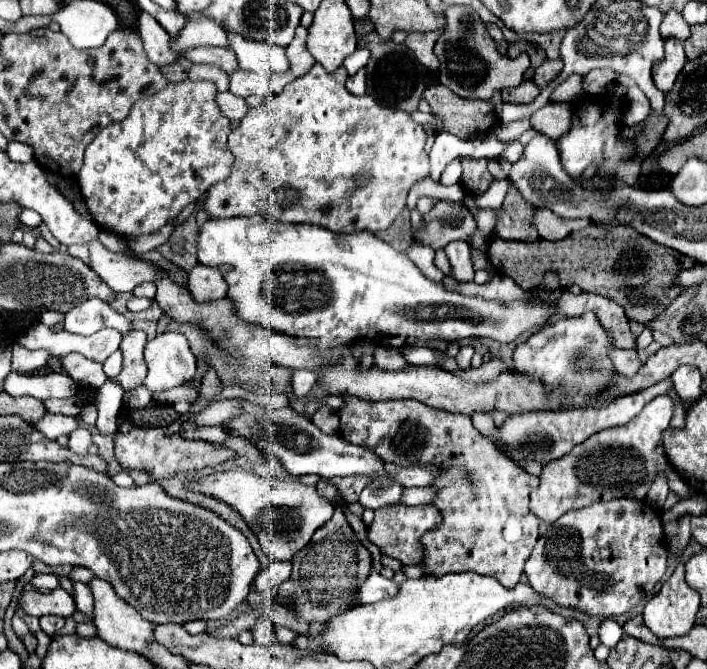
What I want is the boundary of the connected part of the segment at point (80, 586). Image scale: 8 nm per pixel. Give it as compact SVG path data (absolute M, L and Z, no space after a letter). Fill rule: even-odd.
M73 582L73 600L75 600L75 608L93 618L93 594L91 594L91 588L89 584L83 584L83 582Z

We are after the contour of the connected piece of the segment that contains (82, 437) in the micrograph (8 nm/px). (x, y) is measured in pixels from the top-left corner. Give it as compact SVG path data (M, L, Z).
M77 428L69 434L69 448L77 454L87 454L87 448L91 446L91 432L83 430L83 428Z

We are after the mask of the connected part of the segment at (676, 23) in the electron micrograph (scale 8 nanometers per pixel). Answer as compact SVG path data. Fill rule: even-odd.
M667 12L663 22L661 22L661 38L677 38L677 40L687 40L689 38L689 24L683 20L679 12Z

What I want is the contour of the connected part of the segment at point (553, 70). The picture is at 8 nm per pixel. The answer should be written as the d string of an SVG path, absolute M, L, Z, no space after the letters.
M545 60L545 62L537 68L537 72L535 72L535 76L533 76L533 82L535 82L539 88L545 88L561 70L563 70L563 62L561 62L561 60Z

